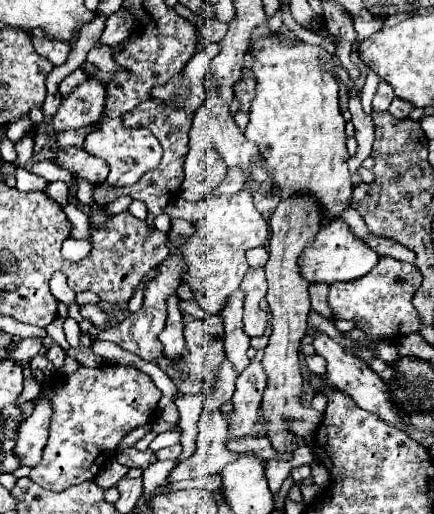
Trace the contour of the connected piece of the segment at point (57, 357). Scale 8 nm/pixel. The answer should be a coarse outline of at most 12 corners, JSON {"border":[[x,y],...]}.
{"border":[[57,343],[45,351],[55,367],[65,361],[65,351]]}

